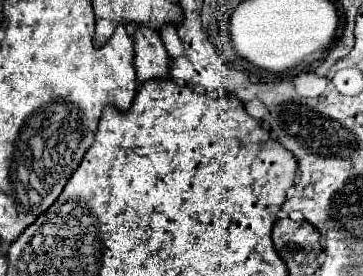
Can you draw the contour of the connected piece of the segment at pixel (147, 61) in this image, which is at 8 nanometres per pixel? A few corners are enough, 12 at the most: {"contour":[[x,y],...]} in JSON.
{"contour":[[138,25],[138,81],[166,79],[170,57],[156,29]]}

